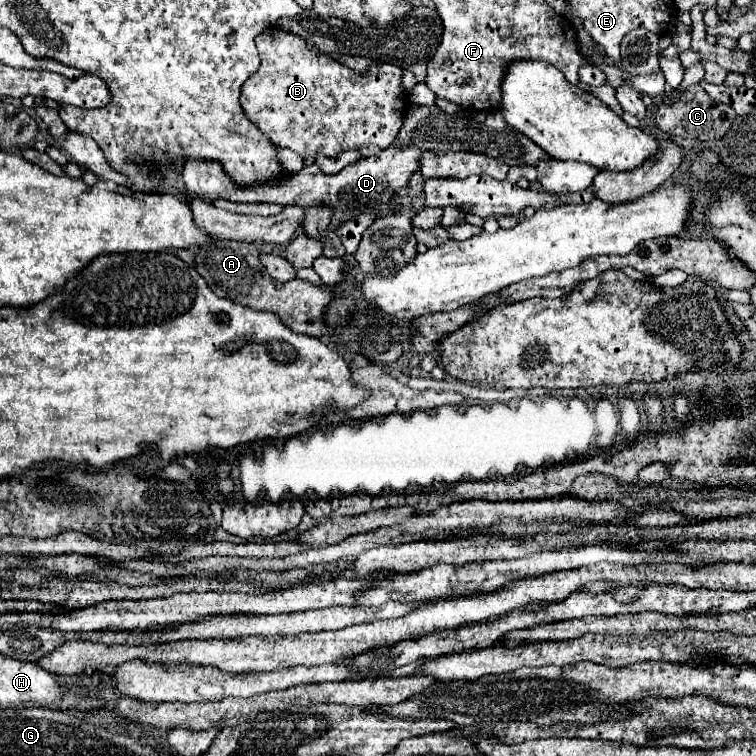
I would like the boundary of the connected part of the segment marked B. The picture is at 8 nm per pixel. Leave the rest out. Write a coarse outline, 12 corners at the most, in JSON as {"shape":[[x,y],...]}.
{"shape":[[279,28],[255,38],[249,120],[299,156],[379,156],[401,68],[359,74]]}

